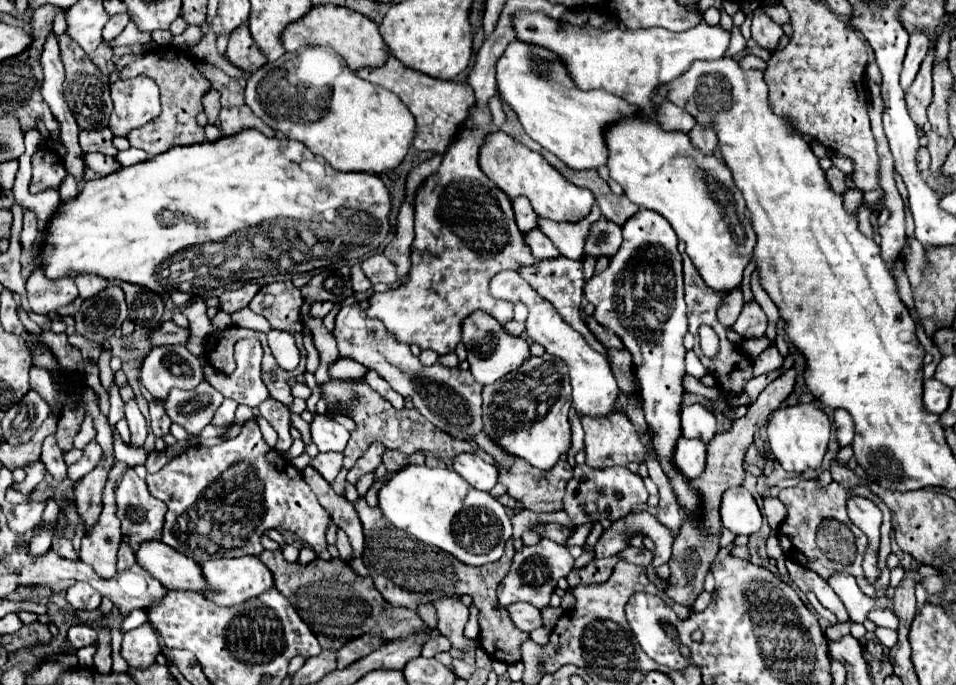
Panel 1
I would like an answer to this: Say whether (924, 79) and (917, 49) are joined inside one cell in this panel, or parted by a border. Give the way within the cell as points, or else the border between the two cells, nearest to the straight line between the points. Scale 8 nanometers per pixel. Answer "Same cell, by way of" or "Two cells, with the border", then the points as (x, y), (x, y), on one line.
Two cells, with the border (905, 91), (908, 90), (908, 88), (912, 85), (912, 82), (918, 75), (920, 66), (922, 65), (924, 58), (927, 56), (929, 49), (932, 47)

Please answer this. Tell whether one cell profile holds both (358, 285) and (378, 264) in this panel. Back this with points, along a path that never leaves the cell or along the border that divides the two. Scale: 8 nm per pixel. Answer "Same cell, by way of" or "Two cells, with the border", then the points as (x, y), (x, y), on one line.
Two cells, with the border (360, 262), (363, 275), (366, 275), (366, 278), (370, 280), (370, 282), (373, 285)

